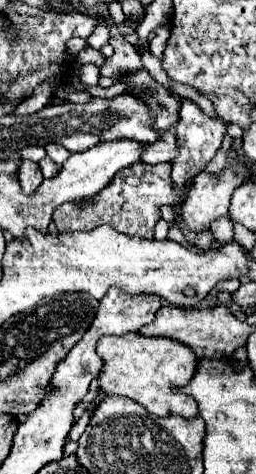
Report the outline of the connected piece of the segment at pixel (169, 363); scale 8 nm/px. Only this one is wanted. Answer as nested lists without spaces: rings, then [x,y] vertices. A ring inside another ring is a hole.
[[[129,333],[121,337],[103,335],[97,343],[97,353],[103,359],[103,367],[97,377],[101,391],[99,401],[109,395],[119,395],[133,399],[157,417],[197,415],[197,405],[193,397],[177,391],[177,385],[187,385],[189,379],[195,375],[197,357],[193,355],[193,349],[165,337],[149,339],[139,333]]]

